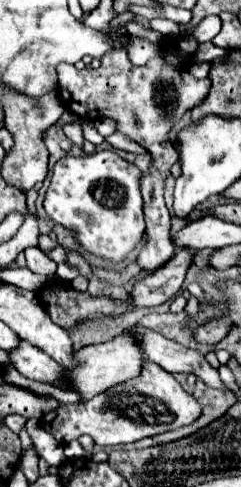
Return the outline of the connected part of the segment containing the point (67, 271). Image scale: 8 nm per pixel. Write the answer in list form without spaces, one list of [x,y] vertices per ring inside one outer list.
[[[58,263],[58,277],[60,279],[66,279],[66,281],[72,281],[78,277],[78,267],[70,265],[70,263]]]

